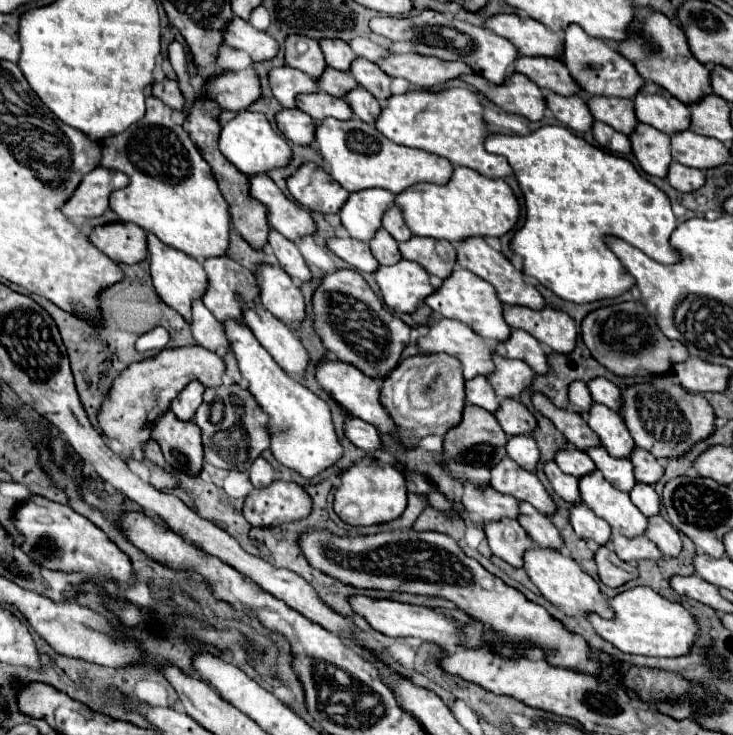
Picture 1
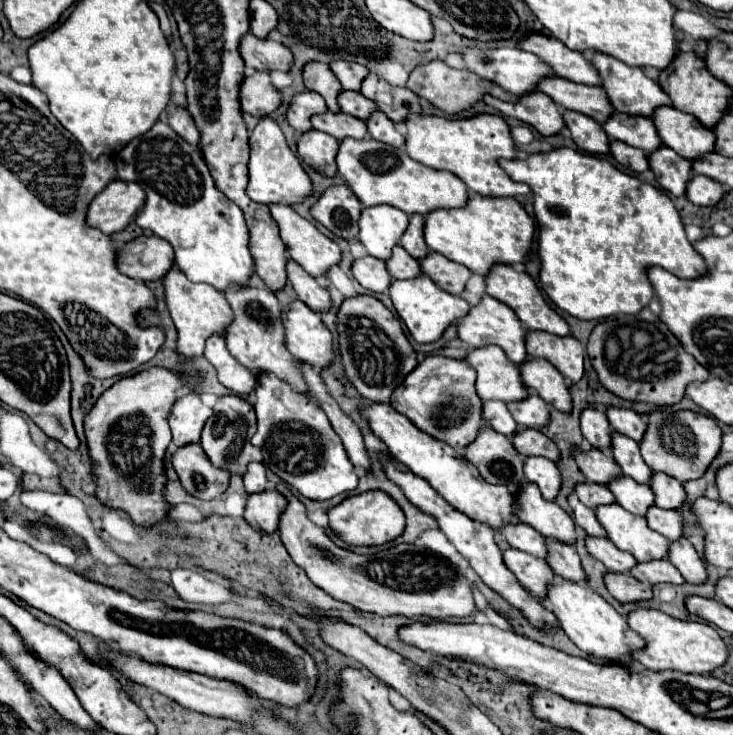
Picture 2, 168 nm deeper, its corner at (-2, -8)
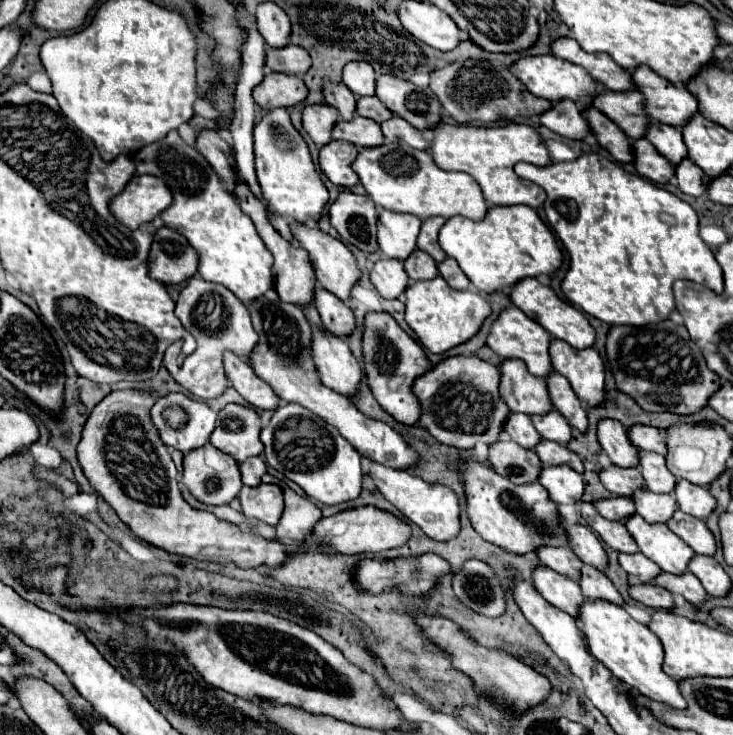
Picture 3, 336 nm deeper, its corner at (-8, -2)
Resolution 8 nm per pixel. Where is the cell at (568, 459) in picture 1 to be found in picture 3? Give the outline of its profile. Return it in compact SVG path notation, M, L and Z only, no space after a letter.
M623 497L601 499L599 503L593 503L593 505L609 521L627 521L631 515L635 515L635 503L631 499L623 499Z

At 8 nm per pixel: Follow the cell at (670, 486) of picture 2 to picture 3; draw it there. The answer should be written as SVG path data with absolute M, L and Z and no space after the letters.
M687 481L677 483L675 497L677 497L679 509L687 515L697 517L697 519L707 519L713 513L713 509L717 507L715 497L707 489L687 483Z

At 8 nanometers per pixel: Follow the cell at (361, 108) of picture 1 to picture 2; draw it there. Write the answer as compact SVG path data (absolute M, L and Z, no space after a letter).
M379 109L373 111L365 123L367 123L369 135L377 141L383 141L383 143L393 145L393 147L401 147L401 141L405 141L405 137L395 131L393 121L385 113L381 113Z

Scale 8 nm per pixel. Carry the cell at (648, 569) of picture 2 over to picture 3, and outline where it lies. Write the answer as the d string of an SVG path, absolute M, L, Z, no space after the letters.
M687 571L687 575L659 575L659 583L661 587L665 587L671 593L679 593L685 597L685 601L689 601L693 607L701 607L707 601L707 593L703 589L703 585L699 583L699 579Z

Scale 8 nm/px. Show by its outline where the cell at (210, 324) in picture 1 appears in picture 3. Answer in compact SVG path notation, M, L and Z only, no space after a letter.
M225 355L225 371L231 387L255 409L275 411L281 405L281 399L255 375L251 365L243 359L235 359L235 355Z

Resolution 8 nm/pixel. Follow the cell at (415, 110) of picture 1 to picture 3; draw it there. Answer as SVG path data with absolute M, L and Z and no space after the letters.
M507 123L499 127L455 127L455 125L441 125L433 129L435 139L431 141L431 155L435 163L445 171L463 171L469 173L481 187L485 201L495 207L507 205L527 205L537 209L545 201L545 191L513 173L513 165L519 161L533 163L533 165L549 165L551 155L541 139L541 135L529 125Z

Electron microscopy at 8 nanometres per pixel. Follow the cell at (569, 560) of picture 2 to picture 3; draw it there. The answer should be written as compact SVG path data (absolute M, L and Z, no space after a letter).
M583 565L583 579L579 581L579 585L583 589L583 595L591 601L609 601L609 603L625 607L623 597L601 571L595 571L595 569Z

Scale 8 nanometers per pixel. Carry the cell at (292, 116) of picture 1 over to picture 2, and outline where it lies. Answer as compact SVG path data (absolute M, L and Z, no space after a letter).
M309 129L309 133L301 133L297 139L297 153L299 157L313 167L317 173L333 177L335 167L335 155L337 155L337 139L323 133Z

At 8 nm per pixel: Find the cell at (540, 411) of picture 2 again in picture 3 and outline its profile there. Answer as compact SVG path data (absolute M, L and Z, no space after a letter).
M551 411L551 415L543 417L531 417L535 429L543 435L543 439L567 445L571 441L571 427L567 419L559 411Z

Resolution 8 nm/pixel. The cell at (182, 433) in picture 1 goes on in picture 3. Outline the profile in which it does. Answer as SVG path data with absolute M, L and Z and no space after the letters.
M205 443L199 451L185 455L185 459L183 459L183 483L189 489L189 493L205 505L227 505L227 503L231 503L231 499L237 497L239 489L243 487L235 459L231 459L231 455L223 455L223 451L211 447L211 443Z

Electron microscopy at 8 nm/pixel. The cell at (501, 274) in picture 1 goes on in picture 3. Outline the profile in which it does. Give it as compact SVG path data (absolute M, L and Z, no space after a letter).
M537 279L519 281L513 287L513 291L511 291L511 301L525 315L529 315L533 321L543 325L555 339L561 339L561 341L569 343L573 349L585 349L585 347L593 347L595 345L595 329L589 325L587 317L579 309L575 309L573 305L565 303L563 299L559 299L551 287L539 283Z

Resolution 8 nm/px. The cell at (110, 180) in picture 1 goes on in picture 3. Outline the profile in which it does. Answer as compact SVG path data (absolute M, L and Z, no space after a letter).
M137 175L137 183L131 181L125 191L113 199L111 211L123 225L137 229L141 223L149 223L163 213L171 201L171 189L163 179L155 175Z

